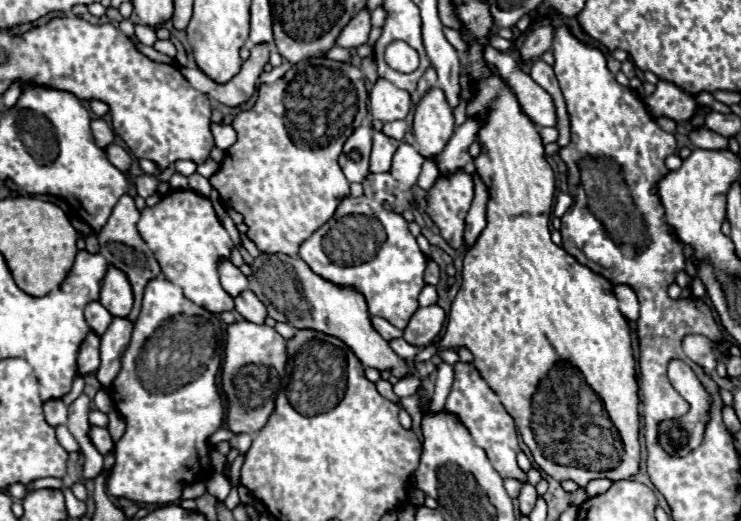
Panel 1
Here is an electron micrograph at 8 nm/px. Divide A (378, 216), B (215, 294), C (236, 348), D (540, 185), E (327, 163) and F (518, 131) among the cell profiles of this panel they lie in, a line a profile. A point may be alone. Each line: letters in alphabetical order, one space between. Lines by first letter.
A
B
C
D F
E

